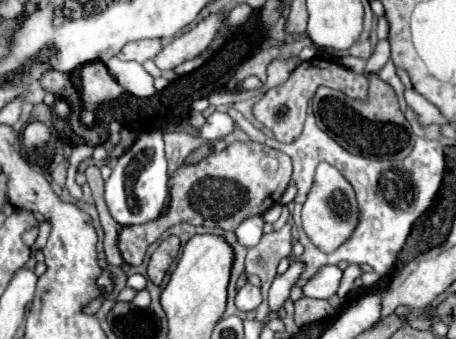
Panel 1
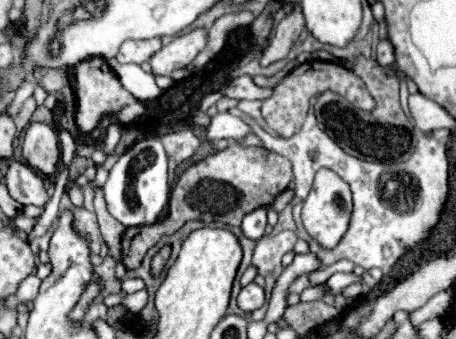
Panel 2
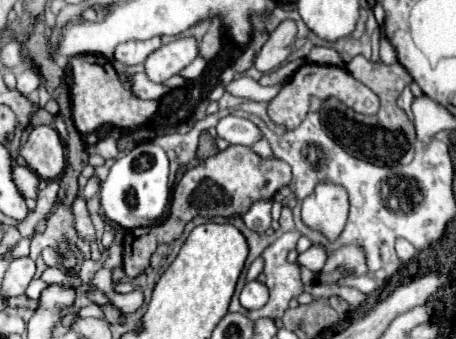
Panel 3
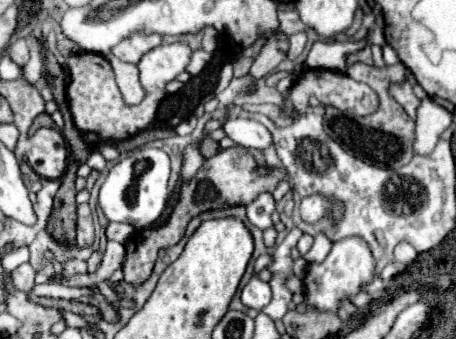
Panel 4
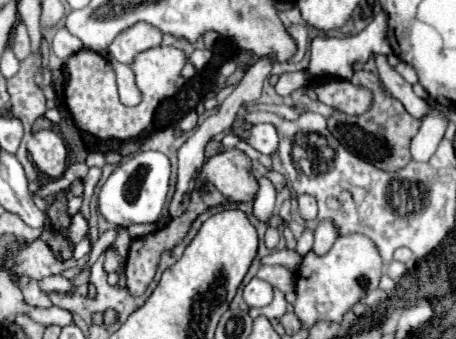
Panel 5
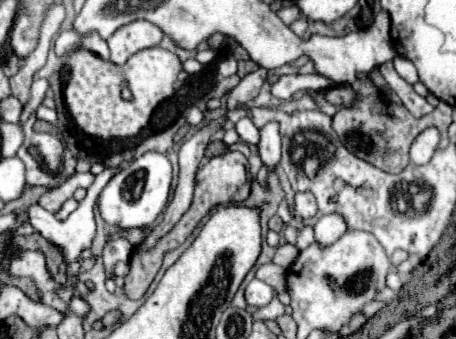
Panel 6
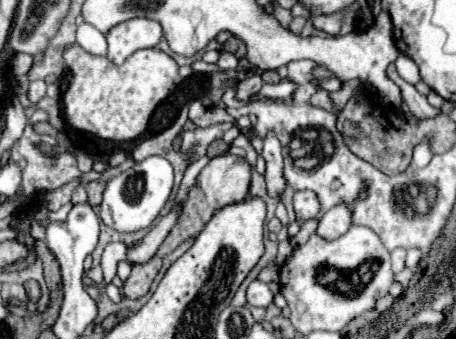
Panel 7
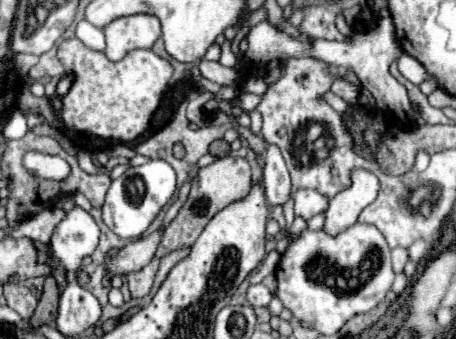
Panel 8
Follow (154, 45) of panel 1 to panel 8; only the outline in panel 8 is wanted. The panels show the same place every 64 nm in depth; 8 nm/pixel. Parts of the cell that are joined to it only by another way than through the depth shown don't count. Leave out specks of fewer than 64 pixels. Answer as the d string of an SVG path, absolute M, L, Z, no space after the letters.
M136 14L118 18L106 26L104 54L108 56L108 60L118 62L132 50L152 48L160 34L160 20L156 20L156 16Z

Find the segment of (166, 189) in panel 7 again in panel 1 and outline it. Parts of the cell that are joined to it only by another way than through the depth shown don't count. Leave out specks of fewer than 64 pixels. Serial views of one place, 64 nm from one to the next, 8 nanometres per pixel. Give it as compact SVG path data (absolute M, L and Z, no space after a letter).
M160 130L144 132L138 136L134 146L116 160L112 176L106 180L104 186L104 200L108 204L112 218L120 226L130 226L130 224L144 224L160 216L164 202L168 198L166 192L168 192L168 172L166 172L162 132Z

